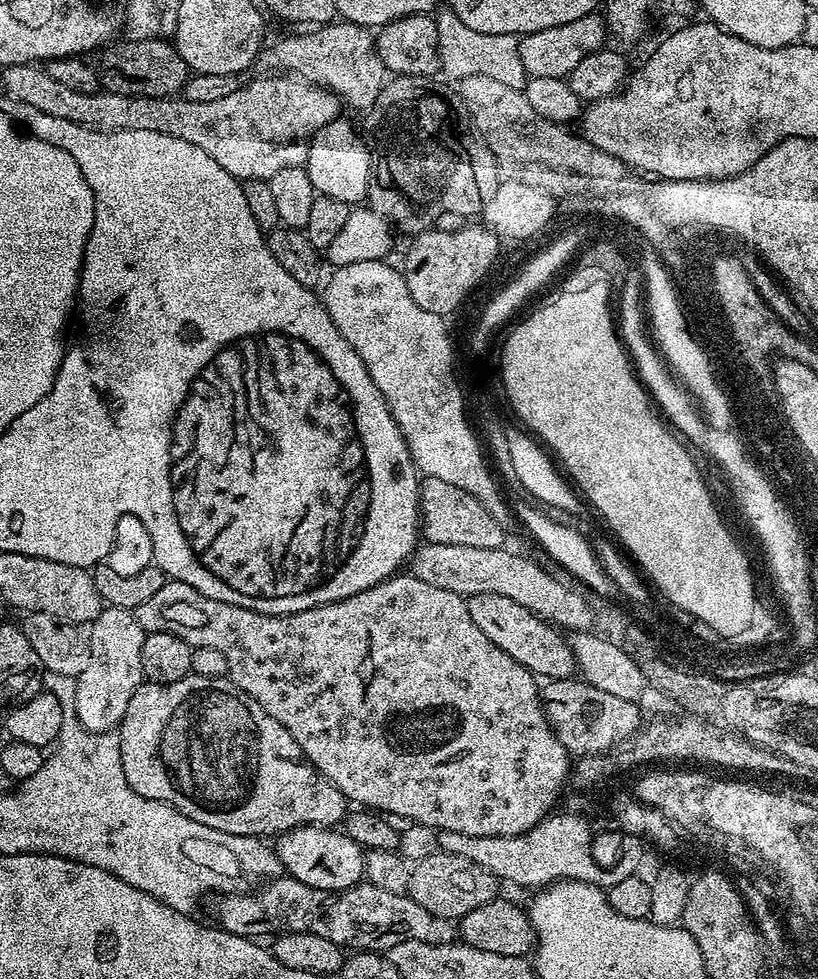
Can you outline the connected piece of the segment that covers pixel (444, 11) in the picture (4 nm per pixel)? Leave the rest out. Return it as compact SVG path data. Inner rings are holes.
M447 6L441 7L434 19L438 30L439 71L445 72L449 81L459 82L462 78L474 78L476 74L482 74L482 78L495 78L505 86L524 88L526 73L522 66L517 37L510 34L482 34L478 30L470 30L470 26L466 26L466 22L462 22L462 18L458 18L458 14L454 14Z

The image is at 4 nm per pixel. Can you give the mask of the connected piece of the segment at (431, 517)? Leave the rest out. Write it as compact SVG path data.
M424 476L420 481L419 523L422 536L430 544L453 544L454 546L482 546L482 550L503 548L505 525L499 524L466 490L442 482L442 478Z

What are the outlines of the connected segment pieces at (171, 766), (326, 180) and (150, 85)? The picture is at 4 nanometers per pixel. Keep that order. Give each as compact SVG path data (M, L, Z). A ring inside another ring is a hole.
M189 674L186 678L169 684L153 684L151 682L141 684L138 690L134 690L134 698L130 698L130 706L126 706L126 714L120 723L118 735L122 774L126 774L126 782L130 782L132 789L138 794L142 794L142 798L162 800L166 804L172 804L179 812L186 814L186 818L194 818L194 822L202 822L204 828L222 830L226 834L234 834L235 836L275 838L281 832L289 832L307 824L339 825L350 808L349 801L345 800L338 790L338 786L329 782L308 761L302 746L298 746L298 742L294 742L294 738L290 738L290 730L286 730L286 726L282 726L282 722L270 718L270 714L266 714L266 710L262 710L262 706L258 706L258 702L254 702L254 698L250 698L250 694L242 691L231 678L202 678Z
M344 119L332 120L312 135L312 141L308 144L306 167L317 194L326 198L338 198L338 202L346 202L350 206L363 205L368 198L372 177L372 157L357 125L355 128L350 121Z
M164 38L146 41L121 39L121 44L112 42L99 53L100 83L107 91L117 92L123 96L159 96L175 97L183 93L184 83L188 80L190 70L178 54L175 43ZM104 52L104 53L103 53Z

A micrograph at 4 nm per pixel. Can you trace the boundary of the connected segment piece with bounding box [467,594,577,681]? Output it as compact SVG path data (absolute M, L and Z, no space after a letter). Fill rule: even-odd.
M474 594L467 597L470 618L494 646L498 646L514 662L526 666L537 678L549 681L571 677L577 671L572 645L560 628L548 623L541 616L536 616L526 606L518 606L514 598L502 598L502 594Z

